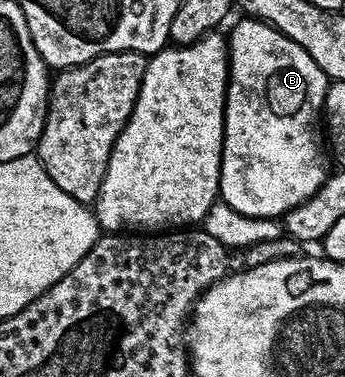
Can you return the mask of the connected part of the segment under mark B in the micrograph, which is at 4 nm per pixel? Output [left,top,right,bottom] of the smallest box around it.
[218,17,328,219]

